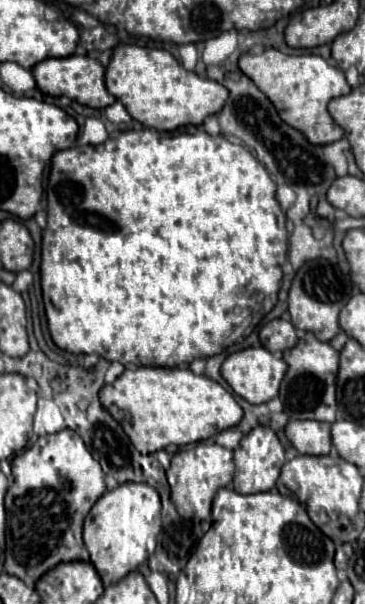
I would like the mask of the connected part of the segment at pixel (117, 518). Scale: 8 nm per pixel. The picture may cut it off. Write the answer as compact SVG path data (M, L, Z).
M127 482L105 492L85 518L83 540L91 562L97 568L105 586L111 586L137 570L155 550L161 522L161 500L155 488L147 484Z

